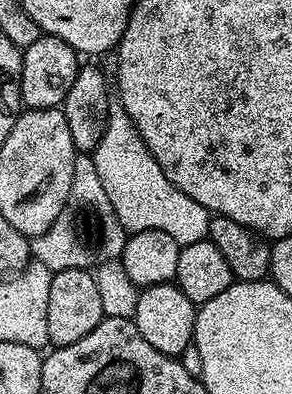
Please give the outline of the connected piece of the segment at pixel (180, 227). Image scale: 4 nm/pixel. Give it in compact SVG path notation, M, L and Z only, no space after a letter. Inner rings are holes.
M111 102L104 137L100 137L100 145L96 145L92 156L97 176L104 185L112 209L127 232L168 233L168 237L179 248L209 236L211 212L206 211L204 205L192 201L192 197L180 193L180 189L176 189L176 185L164 177L164 169L156 165L156 157L152 157L148 145L144 145L132 117L128 117L128 113L122 110L121 103Z

